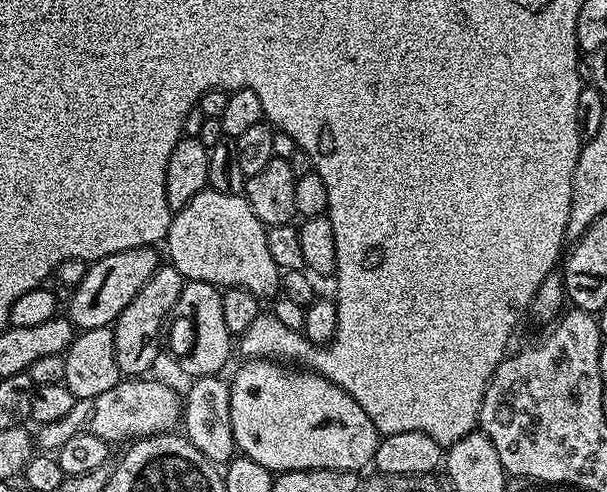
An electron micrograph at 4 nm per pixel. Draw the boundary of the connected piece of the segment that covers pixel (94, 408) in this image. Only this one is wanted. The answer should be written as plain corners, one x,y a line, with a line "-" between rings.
123,379
93,399
78,399
73,411
55,423
38,426
35,431
36,446
46,452
59,450
73,434
97,435
97,439
114,443
130,442
140,437
152,437
154,433
170,433
181,421
181,397
163,381
151,379

